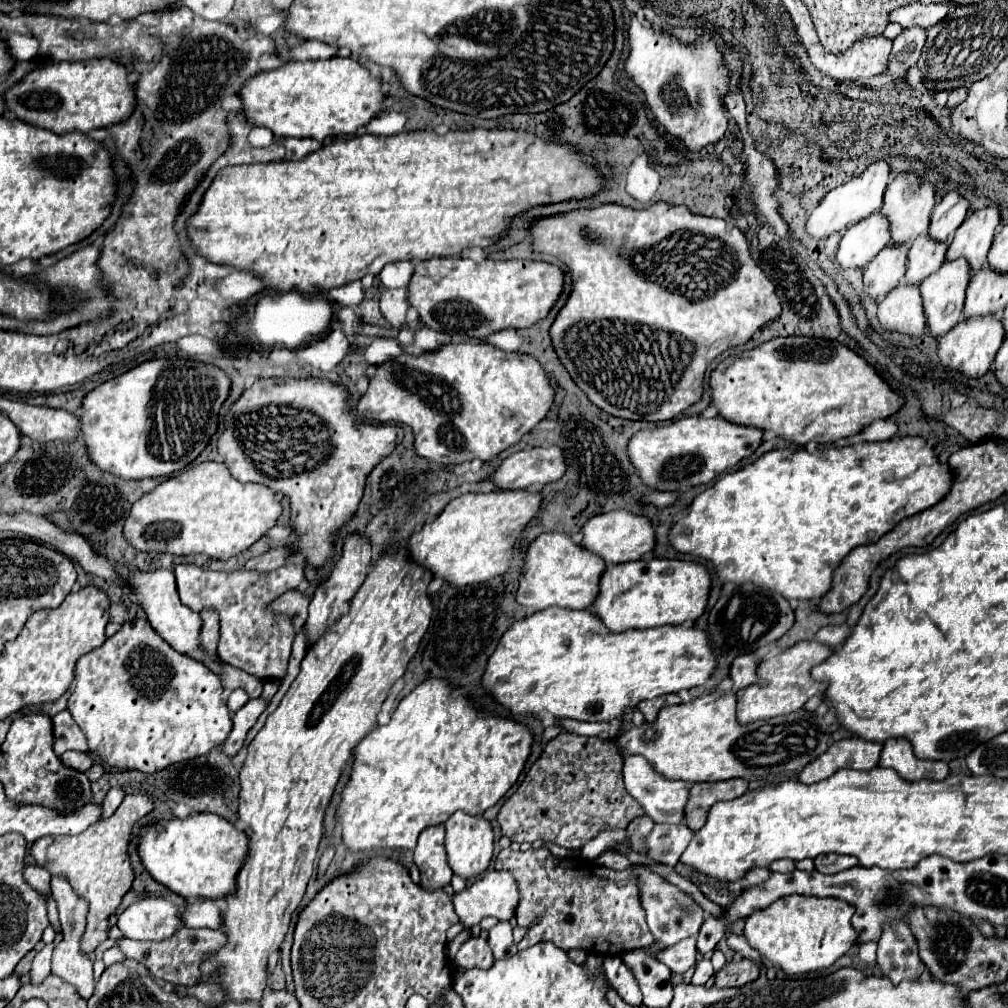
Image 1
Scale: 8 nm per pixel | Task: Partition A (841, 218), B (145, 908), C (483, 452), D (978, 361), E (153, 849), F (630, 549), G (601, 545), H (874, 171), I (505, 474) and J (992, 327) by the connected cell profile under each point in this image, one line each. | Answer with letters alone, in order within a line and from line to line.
A H
B
C
D J
E
F G
I

